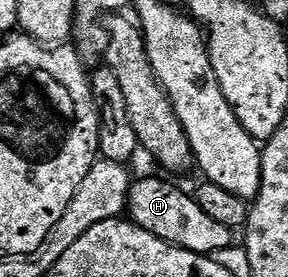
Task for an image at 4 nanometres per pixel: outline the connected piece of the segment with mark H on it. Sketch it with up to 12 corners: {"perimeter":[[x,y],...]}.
{"perimeter":[[160,178],[128,190],[127,217],[171,246],[211,255],[234,244],[195,197]]}

